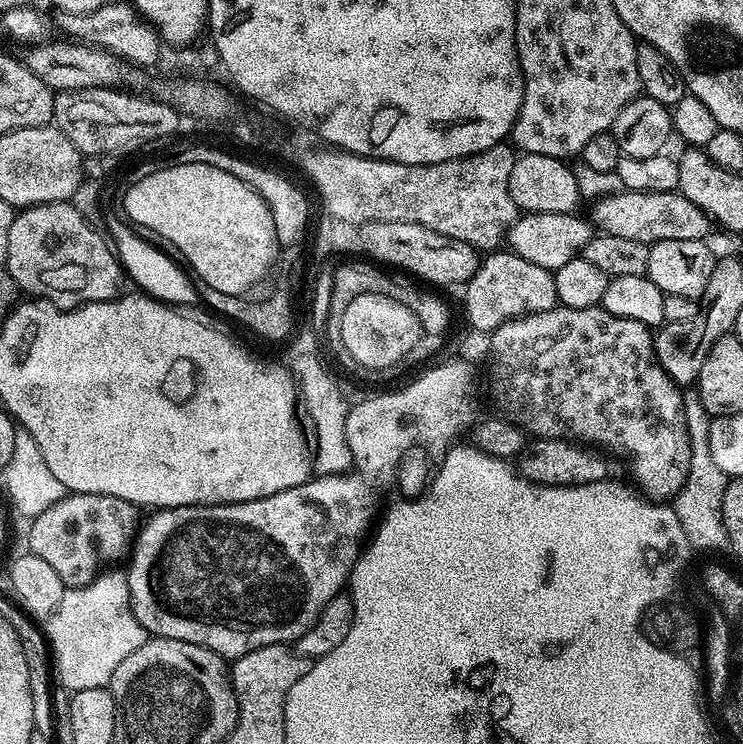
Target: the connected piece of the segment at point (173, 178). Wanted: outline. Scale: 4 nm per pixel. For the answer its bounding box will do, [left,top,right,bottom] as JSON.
[126,162,278,292]

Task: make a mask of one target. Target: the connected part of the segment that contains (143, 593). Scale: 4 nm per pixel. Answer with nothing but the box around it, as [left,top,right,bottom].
[126,474,373,658]

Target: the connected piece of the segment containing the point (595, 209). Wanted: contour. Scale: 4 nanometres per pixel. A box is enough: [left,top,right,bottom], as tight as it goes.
[591,190,714,246]

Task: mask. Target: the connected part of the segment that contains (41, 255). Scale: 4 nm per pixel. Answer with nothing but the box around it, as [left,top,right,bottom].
[6,202,122,310]

